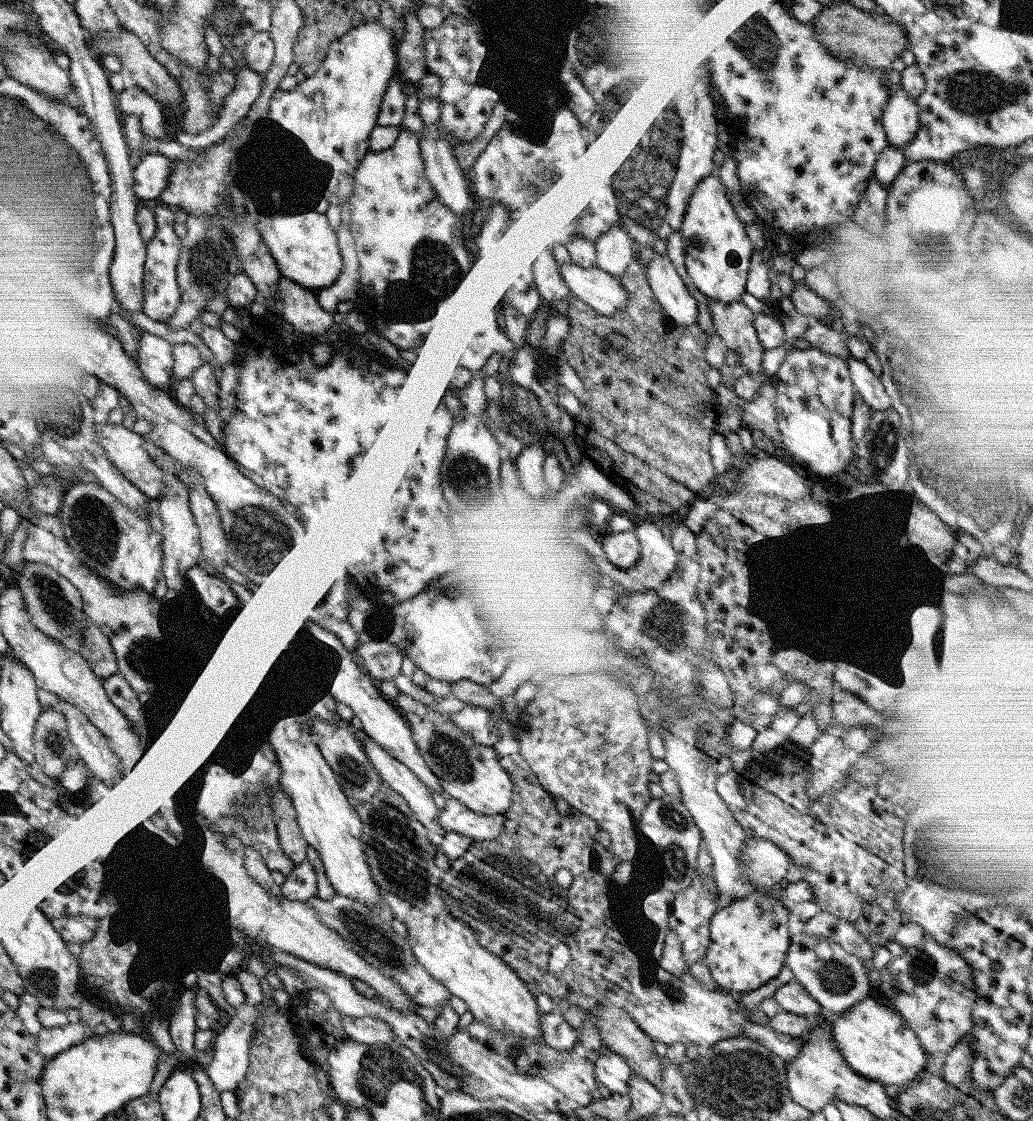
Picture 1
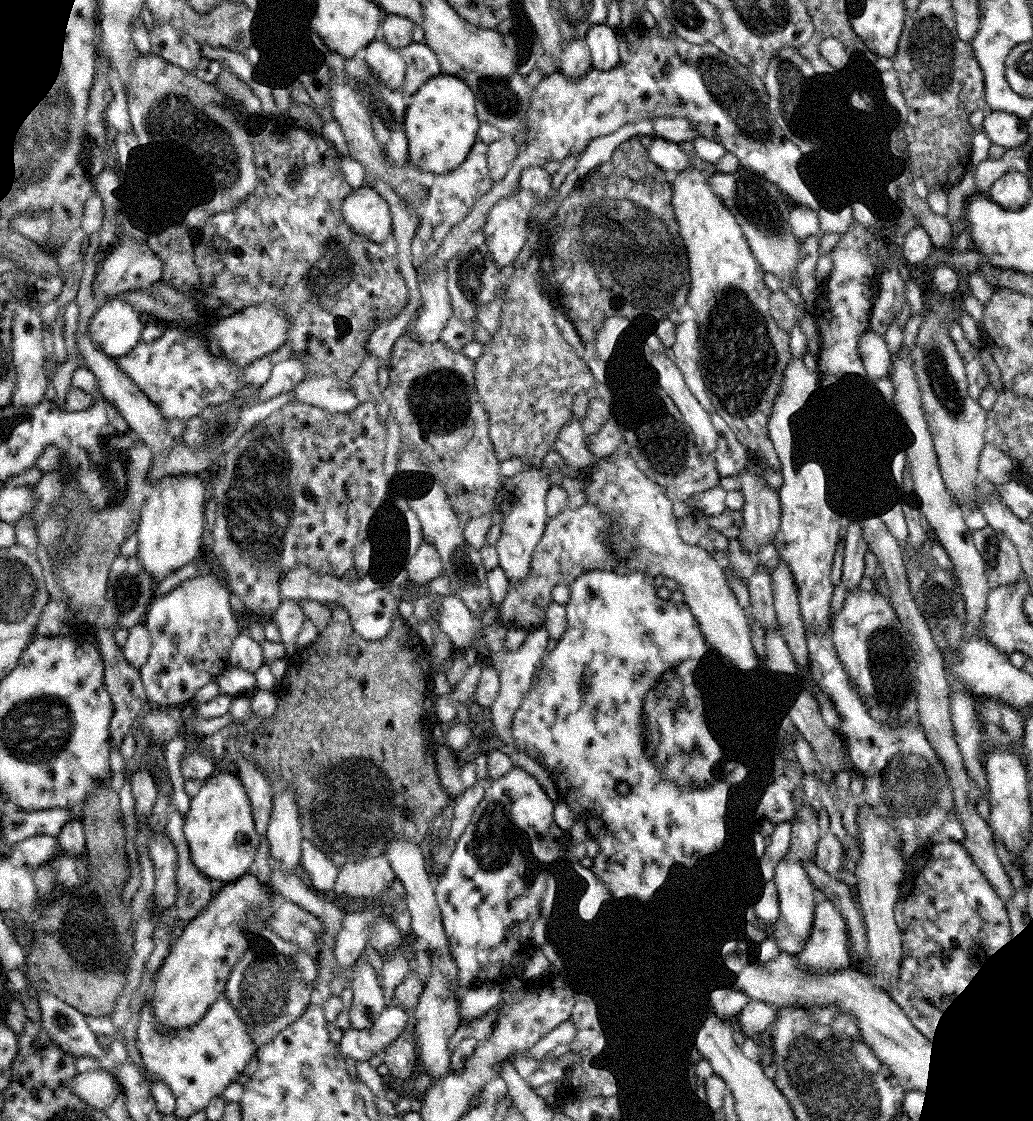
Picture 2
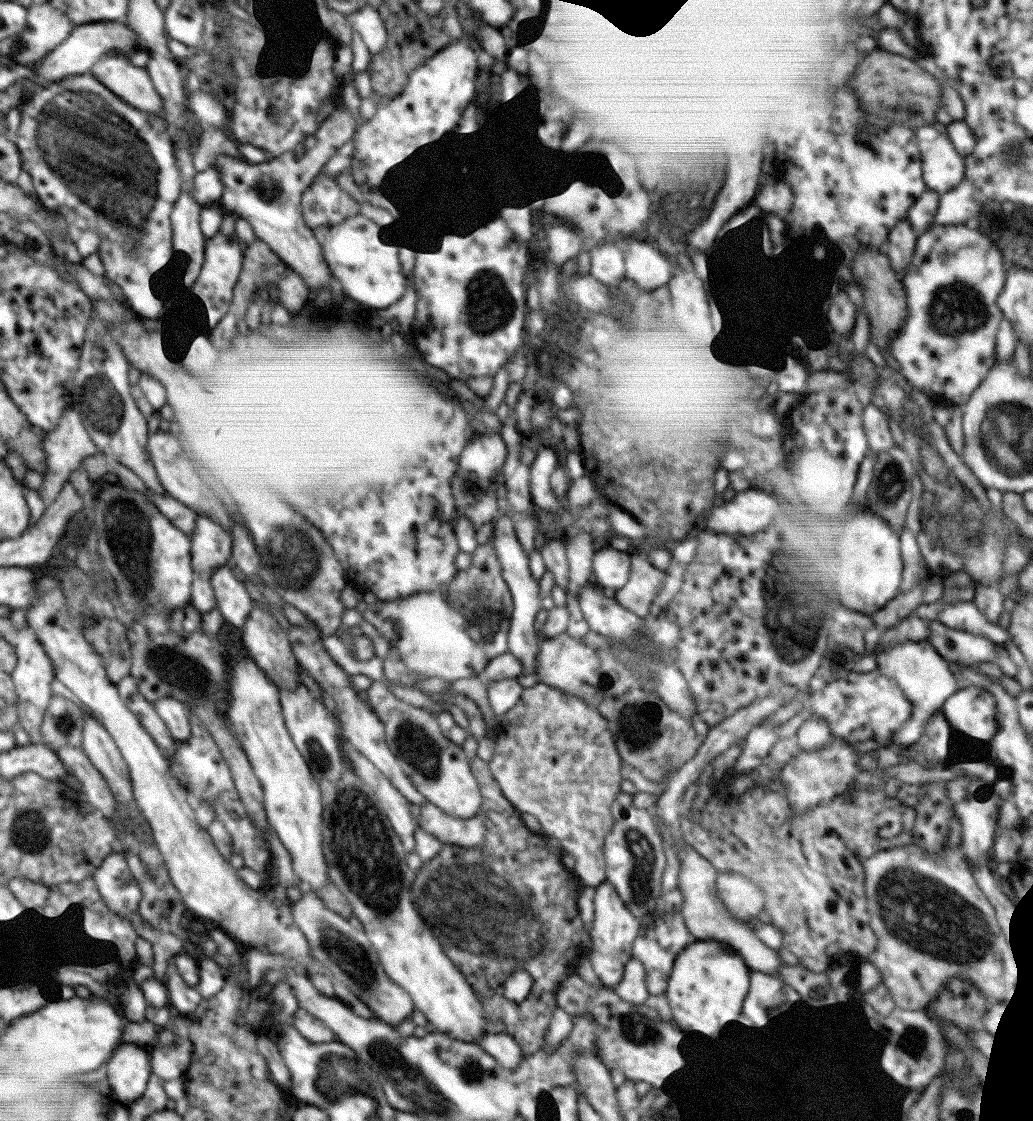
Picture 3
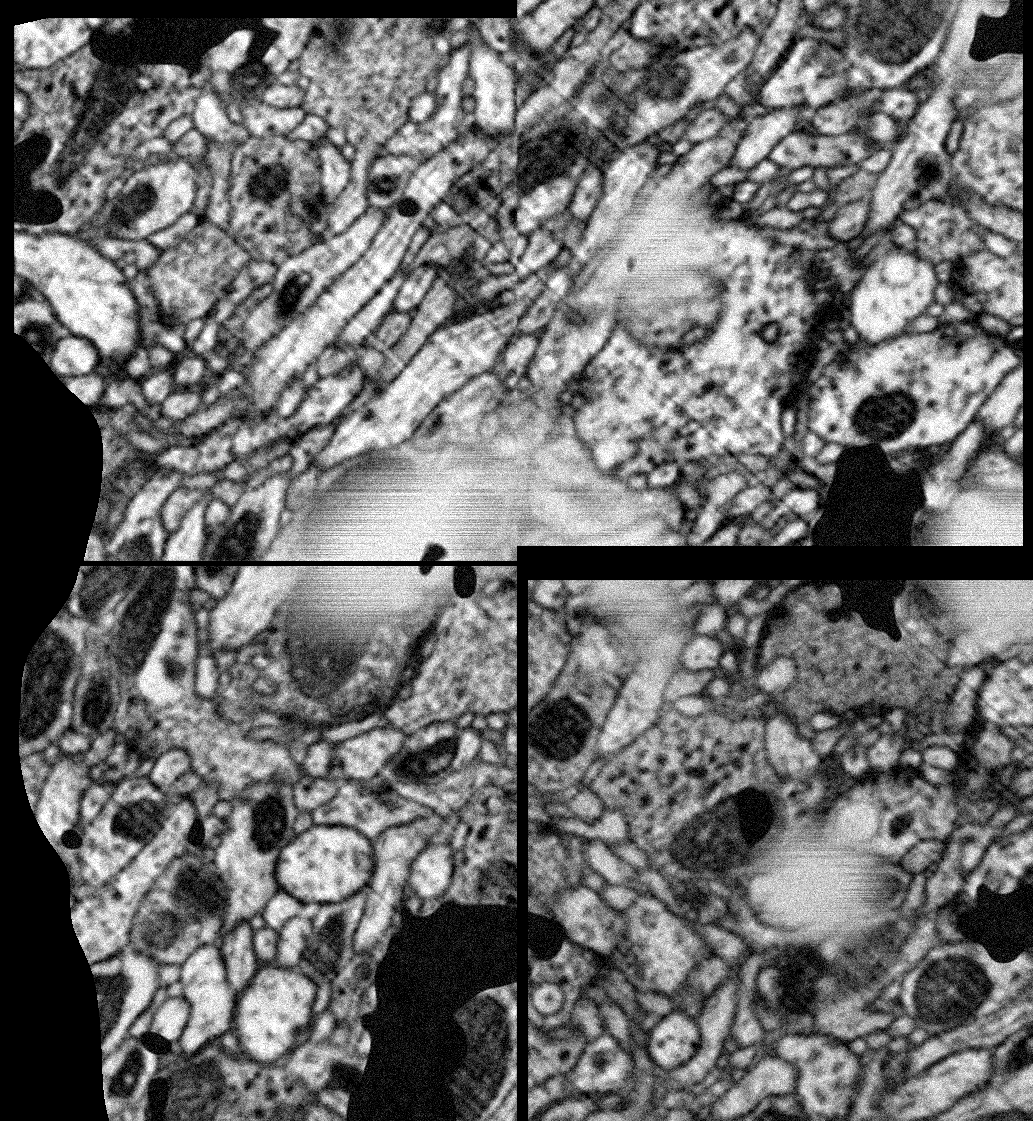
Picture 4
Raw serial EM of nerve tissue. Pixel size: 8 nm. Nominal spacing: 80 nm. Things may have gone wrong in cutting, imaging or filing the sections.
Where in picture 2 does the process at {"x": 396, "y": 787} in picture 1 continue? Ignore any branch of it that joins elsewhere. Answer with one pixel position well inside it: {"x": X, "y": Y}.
{"x": 684, "y": 352}

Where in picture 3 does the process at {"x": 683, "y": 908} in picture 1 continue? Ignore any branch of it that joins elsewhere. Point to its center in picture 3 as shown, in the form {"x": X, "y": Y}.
{"x": 663, "y": 935}

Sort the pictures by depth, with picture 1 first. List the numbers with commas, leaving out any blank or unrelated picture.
1, 3, 4, 2

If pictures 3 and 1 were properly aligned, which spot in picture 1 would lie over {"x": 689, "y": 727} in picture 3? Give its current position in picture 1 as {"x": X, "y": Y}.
{"x": 716, "y": 702}

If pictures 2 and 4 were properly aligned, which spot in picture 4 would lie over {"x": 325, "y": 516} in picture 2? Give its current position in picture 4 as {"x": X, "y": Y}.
{"x": 718, "y": 764}

